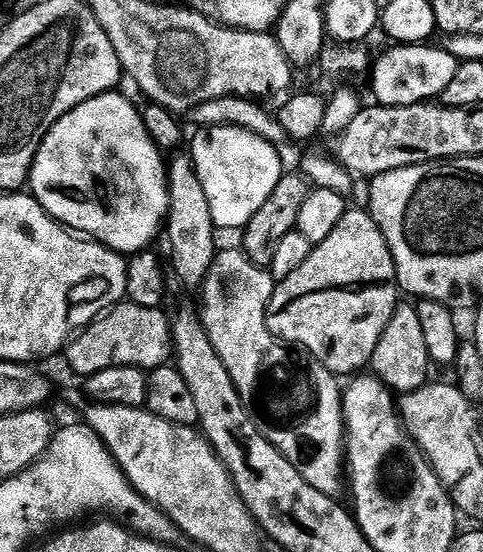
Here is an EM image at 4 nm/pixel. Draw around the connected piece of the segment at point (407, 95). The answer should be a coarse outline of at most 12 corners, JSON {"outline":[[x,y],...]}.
{"outline":[[427,43],[396,44],[370,70],[380,105],[421,105],[461,61]]}

